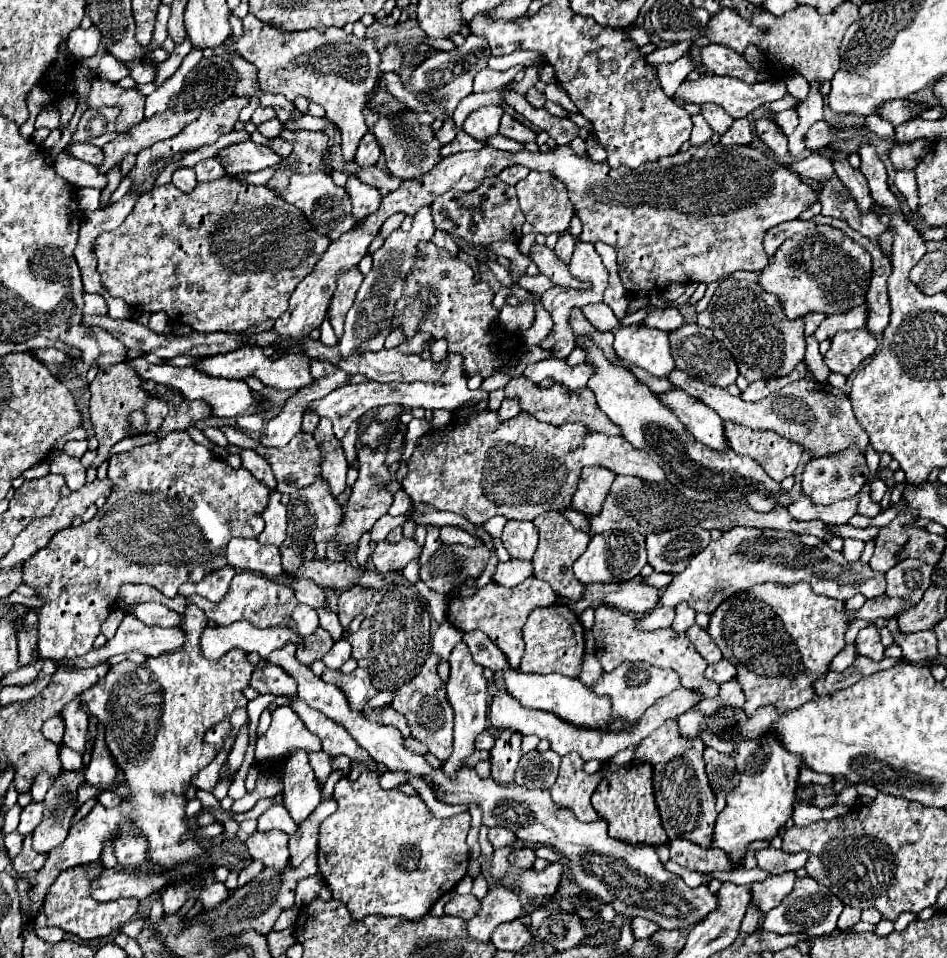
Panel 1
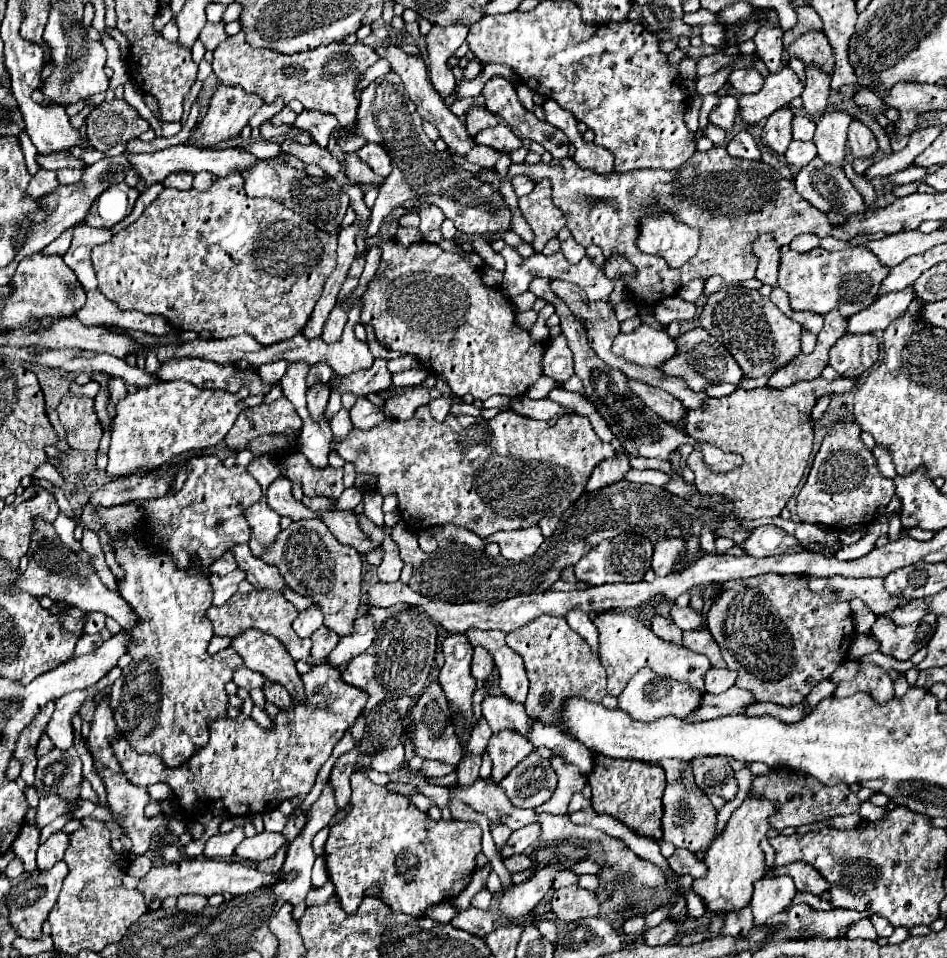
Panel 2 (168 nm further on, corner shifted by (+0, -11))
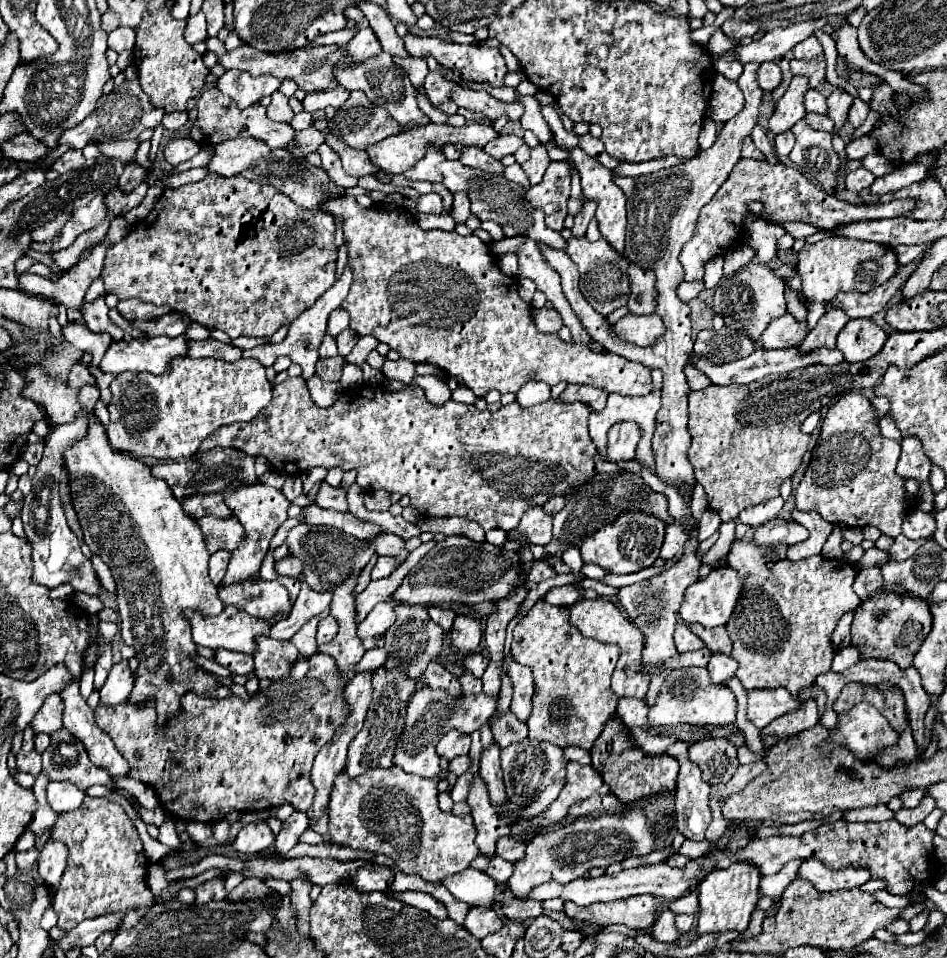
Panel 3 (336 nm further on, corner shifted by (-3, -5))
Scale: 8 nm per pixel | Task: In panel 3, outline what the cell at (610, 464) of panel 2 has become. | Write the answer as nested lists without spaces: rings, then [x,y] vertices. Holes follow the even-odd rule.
[[[620,421],[612,425],[608,431],[608,457],[610,461],[620,461],[620,459],[634,459],[636,455],[636,445],[642,437],[640,425],[636,423],[626,423]]]

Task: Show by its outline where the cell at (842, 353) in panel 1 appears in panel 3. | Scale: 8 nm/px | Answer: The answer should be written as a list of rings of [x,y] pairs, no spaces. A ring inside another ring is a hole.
[[[850,319],[838,335],[836,347],[844,353],[844,361],[858,363],[874,357],[888,335],[872,319]]]

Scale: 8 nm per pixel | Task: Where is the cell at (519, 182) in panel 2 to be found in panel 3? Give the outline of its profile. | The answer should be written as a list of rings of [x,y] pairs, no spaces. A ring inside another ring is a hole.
[[[538,145],[530,151],[530,159],[522,165],[524,173],[528,175],[530,183],[532,185],[538,185],[542,181],[542,175],[546,171],[546,167],[550,165],[550,157],[548,157],[548,151],[544,145]]]

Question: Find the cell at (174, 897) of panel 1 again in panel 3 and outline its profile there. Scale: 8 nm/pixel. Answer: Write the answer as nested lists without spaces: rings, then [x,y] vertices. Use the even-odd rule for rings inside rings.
[[[212,879],[196,887],[196,905],[204,905],[210,901],[222,901],[226,899],[226,889],[224,889],[224,879]]]

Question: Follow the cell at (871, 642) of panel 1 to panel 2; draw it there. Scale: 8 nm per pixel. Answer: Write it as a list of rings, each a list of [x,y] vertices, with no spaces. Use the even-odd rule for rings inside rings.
[[[861,661],[859,673],[855,675],[855,679],[839,683],[833,695],[847,697],[847,695],[855,695],[859,691],[867,691],[873,695],[873,699],[877,699],[879,703],[885,703],[887,699],[893,697],[893,681],[883,667],[879,667],[871,661]]]

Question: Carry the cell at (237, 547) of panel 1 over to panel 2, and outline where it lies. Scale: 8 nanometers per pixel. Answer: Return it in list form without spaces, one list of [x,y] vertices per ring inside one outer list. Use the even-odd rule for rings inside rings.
[[[233,553],[223,555],[223,559],[219,559],[217,563],[213,563],[213,565],[209,567],[209,571],[211,571],[211,573],[217,573],[217,575],[227,575],[227,573],[231,573],[231,571],[235,571],[235,569],[237,569],[237,561],[235,561]]]

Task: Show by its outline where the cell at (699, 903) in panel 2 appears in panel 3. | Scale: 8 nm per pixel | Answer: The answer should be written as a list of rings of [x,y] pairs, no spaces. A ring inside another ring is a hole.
[[[690,893],[686,897],[680,897],[680,899],[670,901],[668,903],[668,909],[672,913],[698,913],[698,895],[696,893]]]

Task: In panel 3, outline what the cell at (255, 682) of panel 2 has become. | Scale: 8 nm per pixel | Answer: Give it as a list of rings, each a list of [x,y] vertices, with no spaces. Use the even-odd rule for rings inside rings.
[[[216,649],[214,651],[214,659],[224,665],[228,671],[232,673],[238,673],[238,675],[248,675],[254,671],[254,663],[250,661],[252,655],[246,655],[246,653],[234,653],[234,651],[228,651],[228,649]]]

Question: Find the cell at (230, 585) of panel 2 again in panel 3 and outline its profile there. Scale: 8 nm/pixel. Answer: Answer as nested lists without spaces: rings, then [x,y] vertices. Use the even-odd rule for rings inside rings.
[[[254,483],[252,487],[240,487],[240,489],[228,491],[228,493],[224,493],[224,501],[230,507],[230,511],[234,513],[234,517],[238,517],[238,521],[244,527],[244,541],[238,549],[232,551],[232,557],[228,563],[228,573],[222,581],[222,585],[230,585],[234,581],[242,581],[244,577],[252,577],[260,571],[262,559],[270,547],[274,533],[288,519],[286,511],[288,511],[290,501],[278,489],[262,485],[262,483]]]

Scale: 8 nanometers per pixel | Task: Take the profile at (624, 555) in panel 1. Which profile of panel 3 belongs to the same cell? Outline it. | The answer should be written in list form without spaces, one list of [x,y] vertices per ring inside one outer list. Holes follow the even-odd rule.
[[[626,511],[618,515],[612,523],[596,531],[592,537],[586,537],[580,545],[584,563],[596,563],[612,573],[634,573],[644,567],[650,567],[660,553],[666,533],[666,523],[644,511]]]

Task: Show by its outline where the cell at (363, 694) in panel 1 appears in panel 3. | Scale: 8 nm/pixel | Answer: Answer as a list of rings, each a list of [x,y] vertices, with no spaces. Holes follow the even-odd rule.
[[[314,653],[312,657],[298,657],[288,673],[288,677],[284,679],[278,679],[274,683],[270,683],[266,689],[262,691],[256,691],[248,701],[242,701],[240,697],[236,695],[230,695],[226,699],[206,699],[206,697],[200,697],[196,693],[186,693],[186,697],[182,697],[182,707],[180,707],[180,713],[174,715],[174,717],[168,717],[164,723],[164,729],[162,725],[158,725],[156,721],[156,709],[154,709],[154,701],[148,699],[144,705],[136,705],[132,701],[124,701],[116,707],[106,707],[106,705],[98,705],[96,707],[96,723],[98,727],[110,735],[110,739],[114,741],[116,749],[122,753],[122,757],[128,761],[130,769],[128,769],[128,775],[136,781],[142,781],[150,787],[154,787],[156,795],[158,795],[158,801],[162,803],[160,807],[166,809],[168,815],[172,815],[174,819],[180,819],[180,821],[200,821],[200,823],[216,823],[220,819],[224,819],[224,815],[232,809],[238,809],[238,811],[262,811],[262,809],[270,809],[272,805],[278,807],[278,805],[286,805],[290,803],[296,811],[308,811],[312,807],[312,799],[314,799],[314,787],[310,785],[310,769],[312,769],[312,763],[314,763],[314,757],[316,753],[334,737],[334,731],[338,725],[342,725],[342,717],[346,717],[346,709],[342,705],[342,681],[338,681],[338,669],[334,669],[334,659],[330,655],[322,655],[322,653]]]

